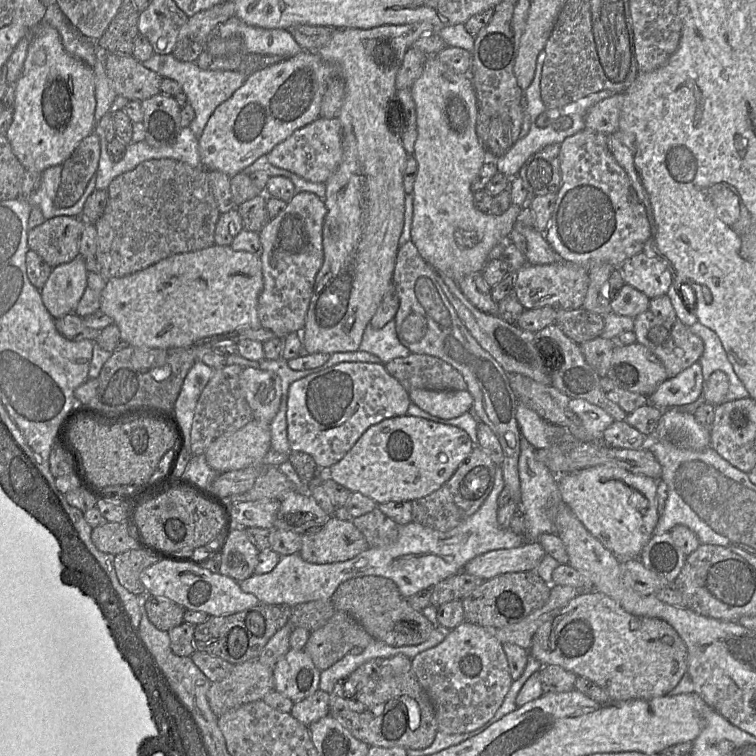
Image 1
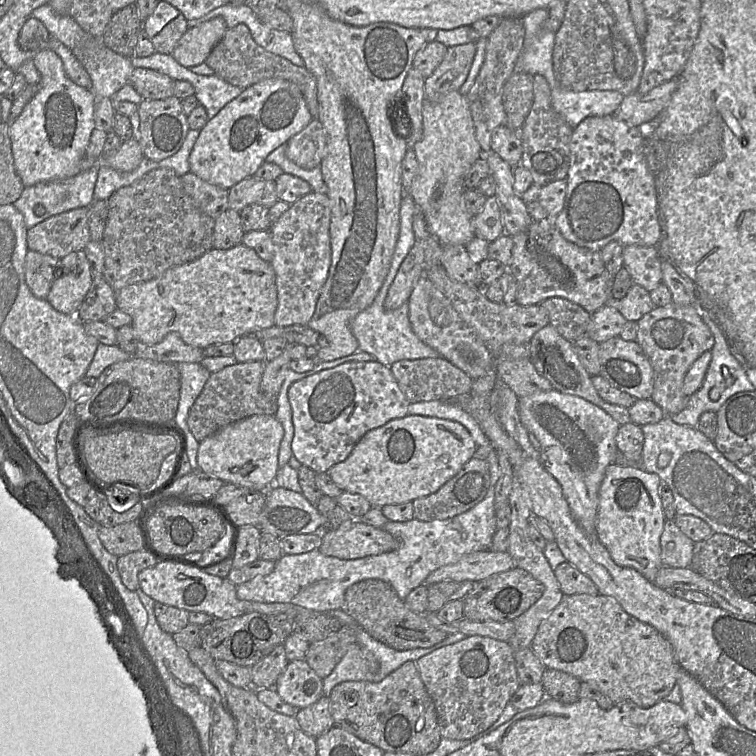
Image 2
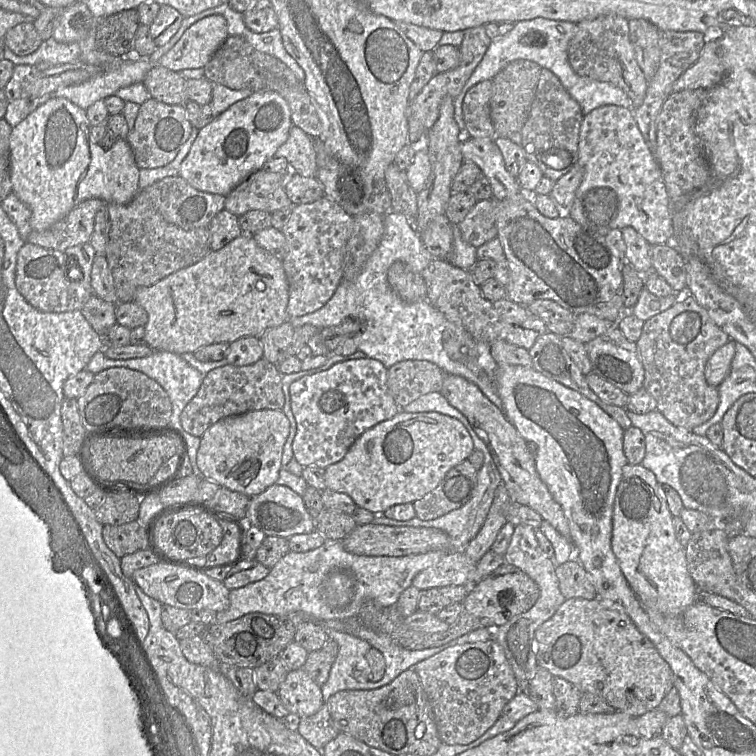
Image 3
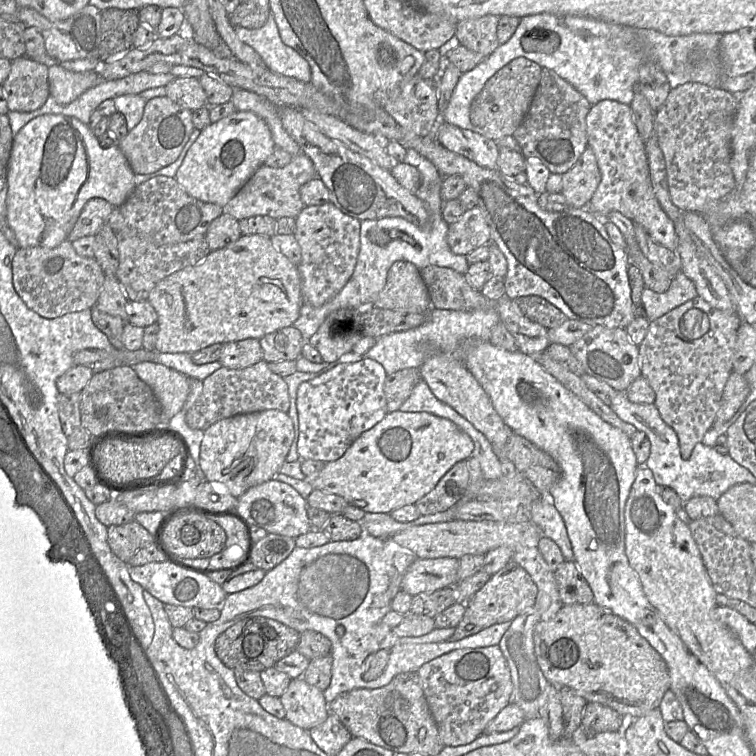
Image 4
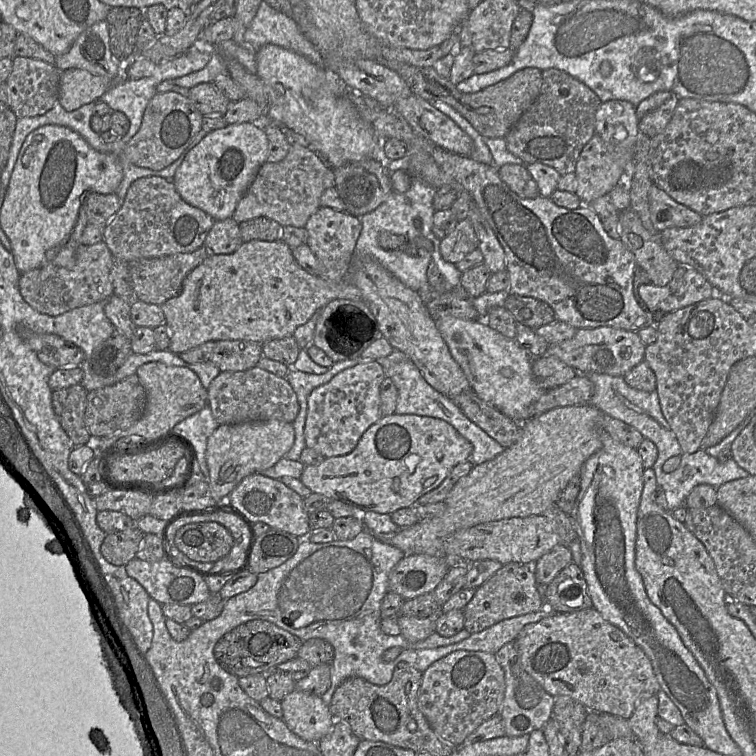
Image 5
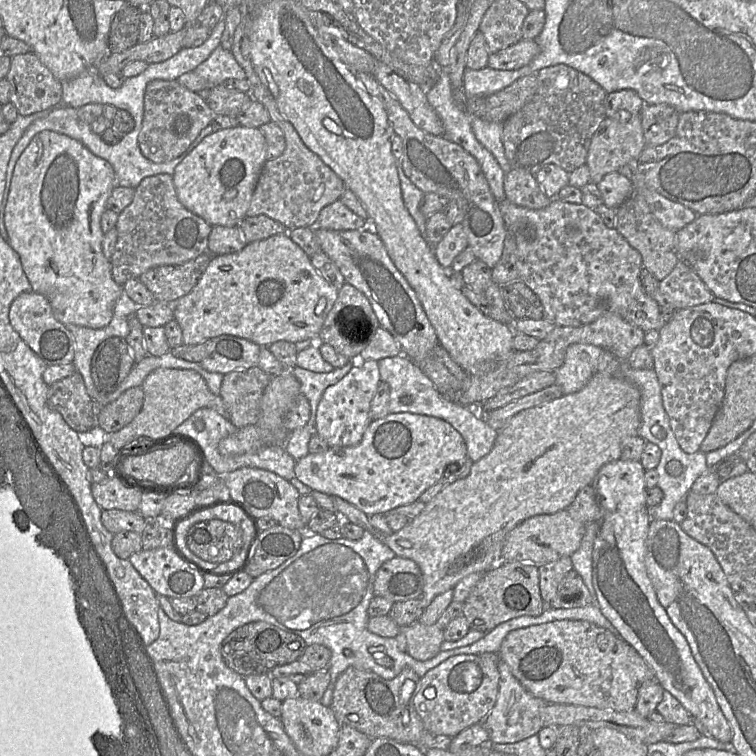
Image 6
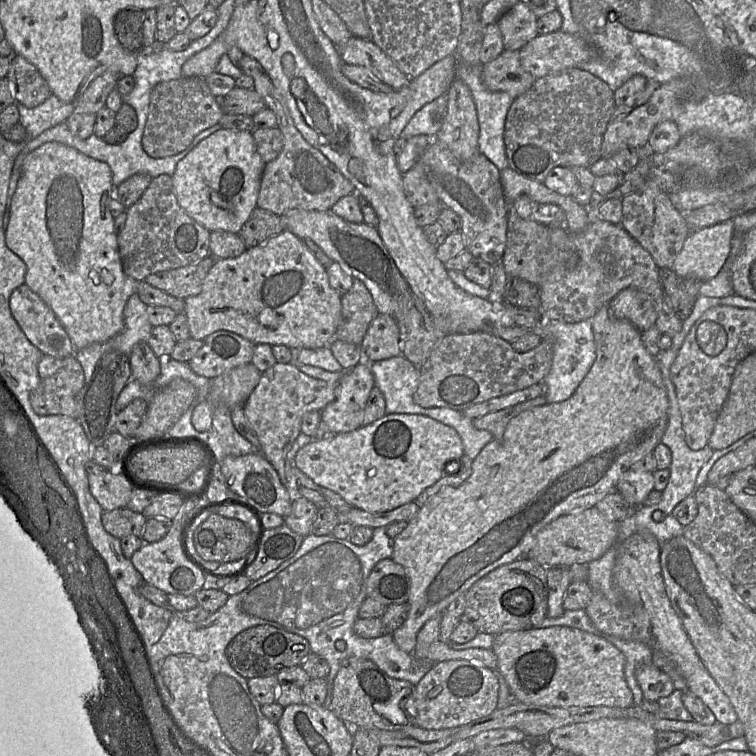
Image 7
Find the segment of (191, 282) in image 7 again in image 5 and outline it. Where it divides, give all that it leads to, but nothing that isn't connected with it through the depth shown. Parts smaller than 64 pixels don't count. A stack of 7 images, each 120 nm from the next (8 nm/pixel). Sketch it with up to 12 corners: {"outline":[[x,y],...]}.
{"outline":[[209,253],[128,263],[136,298],[162,305]]}

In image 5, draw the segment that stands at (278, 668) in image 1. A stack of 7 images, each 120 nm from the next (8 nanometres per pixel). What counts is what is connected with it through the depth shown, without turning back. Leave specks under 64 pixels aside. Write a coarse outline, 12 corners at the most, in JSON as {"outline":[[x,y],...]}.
{"outline":[[295,689],[280,702],[282,719],[318,743],[336,719],[321,697]]}

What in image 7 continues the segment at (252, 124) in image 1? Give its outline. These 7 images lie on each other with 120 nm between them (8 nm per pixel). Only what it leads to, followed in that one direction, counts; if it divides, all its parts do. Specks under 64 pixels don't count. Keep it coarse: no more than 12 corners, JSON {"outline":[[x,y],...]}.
{"outline":[[221,128],[177,162],[181,208],[242,227],[265,162],[252,132]]}

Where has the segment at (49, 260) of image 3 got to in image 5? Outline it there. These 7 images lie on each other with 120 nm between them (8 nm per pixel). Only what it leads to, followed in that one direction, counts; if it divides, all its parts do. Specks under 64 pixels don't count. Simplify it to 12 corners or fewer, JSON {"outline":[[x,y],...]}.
{"outline":[[104,241],[75,252],[72,268],[22,273],[19,291],[58,316],[113,295]]}

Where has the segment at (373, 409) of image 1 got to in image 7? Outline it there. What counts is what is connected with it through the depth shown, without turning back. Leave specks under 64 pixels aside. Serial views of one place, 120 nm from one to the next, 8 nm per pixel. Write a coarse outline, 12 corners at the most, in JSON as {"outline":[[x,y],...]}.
{"outline":[[371,363],[344,373],[321,421],[335,434],[364,426]]}

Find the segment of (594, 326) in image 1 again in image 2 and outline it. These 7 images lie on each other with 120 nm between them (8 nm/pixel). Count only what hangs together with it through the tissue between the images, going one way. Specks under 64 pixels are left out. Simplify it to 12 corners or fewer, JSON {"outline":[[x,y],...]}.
{"outline":[[559,297],[540,303],[570,342],[587,337],[592,313]]}

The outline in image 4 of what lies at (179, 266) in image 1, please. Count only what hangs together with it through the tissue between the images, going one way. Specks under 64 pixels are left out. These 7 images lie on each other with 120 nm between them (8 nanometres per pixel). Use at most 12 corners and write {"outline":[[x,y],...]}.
{"outline":[[241,235],[161,280],[155,350],[293,326],[297,265]]}

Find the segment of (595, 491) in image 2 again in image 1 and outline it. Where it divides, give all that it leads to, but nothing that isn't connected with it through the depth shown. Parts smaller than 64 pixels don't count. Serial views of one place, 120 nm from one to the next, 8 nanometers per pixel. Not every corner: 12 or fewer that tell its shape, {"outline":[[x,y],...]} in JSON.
{"outline":[[570,399],[569,408],[586,432],[601,441],[614,422],[605,410],[584,399]]}

